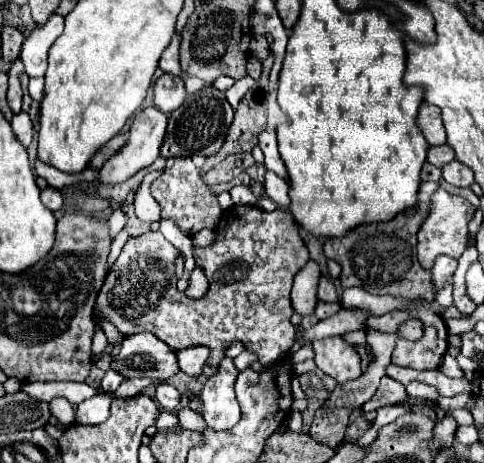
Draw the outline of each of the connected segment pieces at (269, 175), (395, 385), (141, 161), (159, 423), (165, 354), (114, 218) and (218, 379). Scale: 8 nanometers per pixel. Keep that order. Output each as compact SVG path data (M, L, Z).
M266 172L264 174L264 184L262 190L266 196L270 196L278 206L288 208L290 206L290 198L288 198L288 182L284 178L278 178L274 172Z
M384 376L380 380L380 388L376 390L376 394L364 404L364 412L370 412L370 410L378 410L386 404L396 404L396 402L402 402L406 400L406 390L400 382Z
M148 106L148 108L140 110L134 116L134 122L130 126L130 140L126 142L126 146L102 166L102 170L100 170L100 182L124 182L126 178L130 178L138 170L150 166L160 156L160 146L164 142L166 124L168 124L168 114L164 114L162 110L158 110L156 106Z
M162 412L162 414L158 416L158 420L156 420L156 428L158 428L158 430L178 430L178 428L182 428L182 426L180 426L180 422L178 422L178 418L176 418L174 414Z
M150 332L124 338L118 354L118 372L128 378L152 378L166 382L178 372L176 352Z
M116 210L108 219L110 227L110 236L112 241L114 240L116 234L122 230L125 226L125 216L121 210Z
M224 358L218 372L212 374L200 394L202 416L212 430L228 430L240 422L240 406L236 404L234 380L238 368L232 358Z

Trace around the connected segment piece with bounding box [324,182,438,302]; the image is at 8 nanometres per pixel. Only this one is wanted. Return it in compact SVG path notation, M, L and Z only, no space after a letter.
M422 182L420 186L420 204L414 210L398 214L394 220L384 224L368 224L348 232L344 238L326 240L324 254L330 260L336 260L342 266L340 282L344 288L360 286L370 294L390 294L404 300L434 300L432 272L424 270L416 260L416 234L422 222L430 214L430 198L438 184Z

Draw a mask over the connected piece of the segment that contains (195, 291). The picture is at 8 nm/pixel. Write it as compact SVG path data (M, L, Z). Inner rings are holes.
M194 268L192 272L192 278L190 278L190 286L186 290L186 294L190 298L202 298L206 294L206 288L208 288L208 282L206 282L206 276L200 268Z

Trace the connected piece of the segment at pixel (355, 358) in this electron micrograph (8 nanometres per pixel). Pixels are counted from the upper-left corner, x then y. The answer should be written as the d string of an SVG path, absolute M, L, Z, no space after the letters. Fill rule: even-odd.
M340 336L332 338L322 338L314 340L312 348L316 352L316 366L326 372L330 378L334 378L338 384L356 380L362 370L360 370L360 356L354 346L344 342Z

